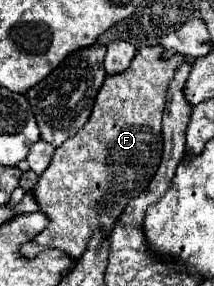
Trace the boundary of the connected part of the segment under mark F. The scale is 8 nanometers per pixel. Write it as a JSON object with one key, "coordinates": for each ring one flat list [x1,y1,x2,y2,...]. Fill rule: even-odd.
{"coordinates":[[162,46,142,48,136,52,126,74,118,74,118,78,106,78,106,82,102,84,102,90,98,92,92,116,86,122,86,126,74,138,66,140,60,148,56,148,50,166,42,172,34,188,36,202,40,210,48,214,50,224,42,234,38,234,38,238,34,238,32,242,20,248,22,256,36,258,42,250,60,248,68,252,74,260,78,260,84,254,92,232,96,228,110,232,114,222,126,208,126,204,132,198,136,198,142,190,146,190,162,160,164,140,160,132,160,122,162,122,162,112,166,102,166,90,170,80,174,78,174,72,184,62,184,56,162,58,162,54,164,54]]}

